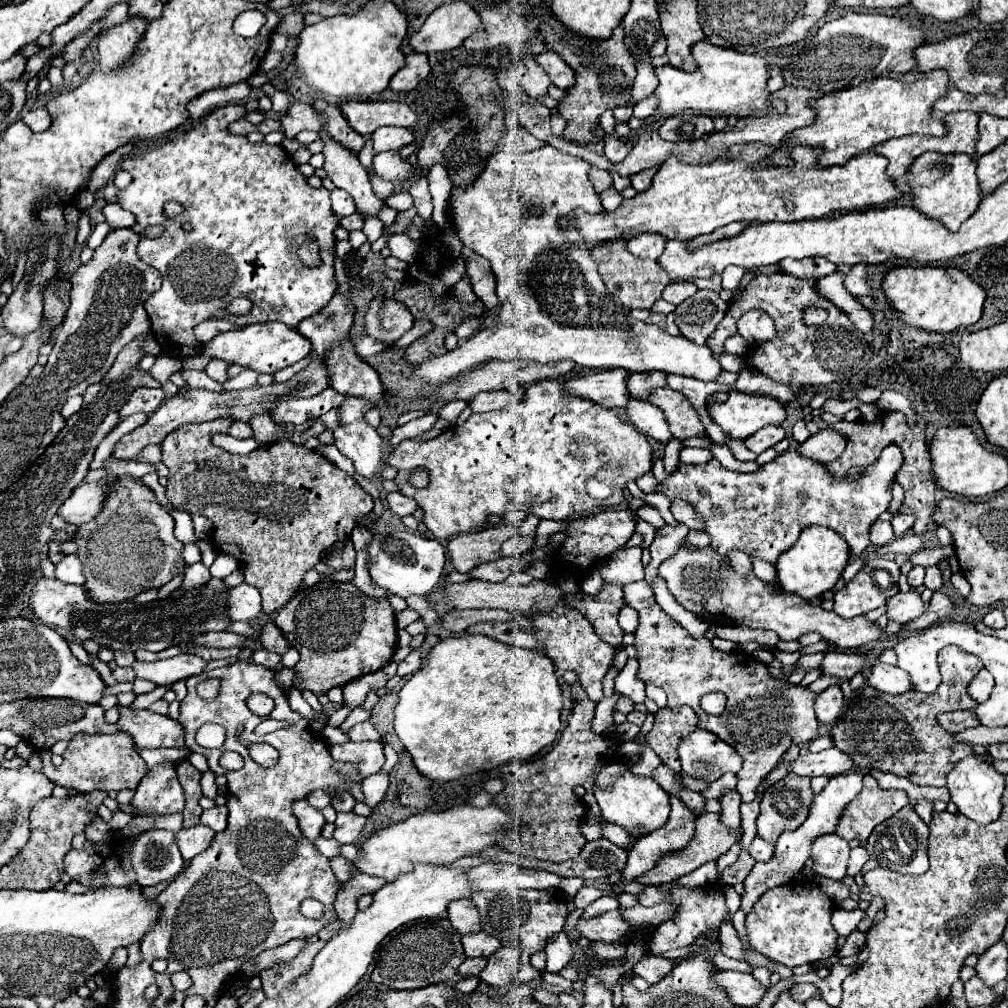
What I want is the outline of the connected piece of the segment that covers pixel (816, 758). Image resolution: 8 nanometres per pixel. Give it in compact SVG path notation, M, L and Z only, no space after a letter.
M833 748L821 750L817 754L807 754L807 756L797 756L797 760L791 764L791 772L797 776L837 776L837 774L845 774L849 770L857 768L853 758L849 758L849 754Z

